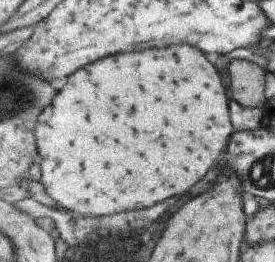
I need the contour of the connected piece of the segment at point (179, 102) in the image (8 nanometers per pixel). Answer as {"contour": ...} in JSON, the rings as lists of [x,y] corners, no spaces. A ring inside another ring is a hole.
{"contour":[[[173,44],[171,48],[165,48],[165,50],[147,50],[147,52],[135,52],[135,54],[121,54],[115,58],[103,58],[103,60],[79,70],[79,74],[73,74],[69,78],[69,82],[65,84],[65,88],[57,94],[55,102],[51,102],[45,112],[39,116],[39,124],[36,126],[35,134],[40,152],[41,183],[46,194],[55,200],[59,208],[71,215],[111,216],[111,214],[119,214],[121,210],[149,208],[149,206],[155,206],[159,202],[165,202],[169,198],[187,194],[199,180],[203,180],[207,176],[207,172],[211,170],[211,166],[215,164],[215,160],[219,158],[219,154],[223,152],[223,148],[227,146],[231,132],[233,132],[233,124],[229,118],[229,98],[225,94],[221,74],[217,72],[215,64],[207,58],[207,54],[201,52],[199,48],[189,46],[189,44]],[[117,90],[123,92],[123,98],[137,98],[137,100],[133,100],[131,108],[125,108],[123,118],[117,118],[117,112],[115,112],[117,100],[113,94]]]}

